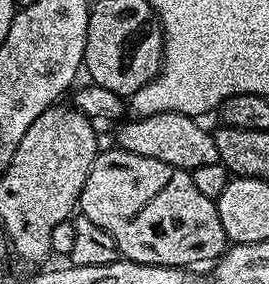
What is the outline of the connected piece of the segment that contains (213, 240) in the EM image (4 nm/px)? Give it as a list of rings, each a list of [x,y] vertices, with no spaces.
[[[111,149],[105,154],[104,151],[97,153],[94,168],[90,168],[90,176],[86,176],[86,184],[80,193],[79,213],[94,220],[98,228],[110,232],[127,261],[185,268],[196,268],[199,262],[215,263],[229,245],[228,237],[222,228],[222,220],[218,220],[215,201],[198,192],[191,173],[162,160],[150,160],[150,156]]]

